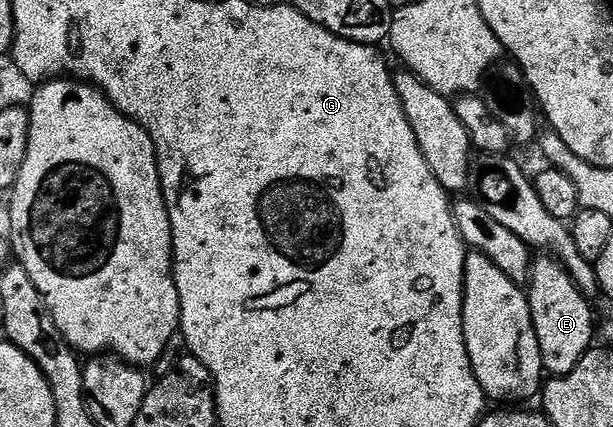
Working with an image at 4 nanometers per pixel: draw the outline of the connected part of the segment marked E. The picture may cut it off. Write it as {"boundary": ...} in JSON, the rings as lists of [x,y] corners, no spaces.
{"boundary":[[[547,254],[540,255],[532,263],[526,294],[537,342],[541,346],[544,373],[551,376],[569,374],[569,370],[573,370],[593,346],[595,320],[591,317],[592,301],[575,285],[566,268]]]}

